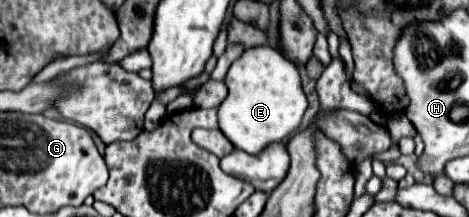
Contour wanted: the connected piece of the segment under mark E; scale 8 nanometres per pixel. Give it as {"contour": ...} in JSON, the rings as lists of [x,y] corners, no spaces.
{"contour":[[[265,44],[265,46],[259,46],[259,48],[245,50],[231,64],[231,68],[225,76],[225,84],[229,88],[229,94],[219,106],[219,130],[227,136],[227,140],[231,140],[231,144],[235,148],[255,156],[261,150],[265,150],[269,144],[283,142],[285,138],[289,138],[291,134],[297,132],[297,128],[301,124],[301,118],[307,110],[307,96],[301,88],[301,76],[299,76],[297,66],[293,62],[289,62],[283,54],[279,54],[275,48]]]}

